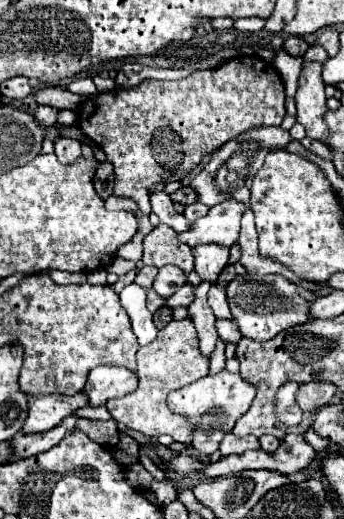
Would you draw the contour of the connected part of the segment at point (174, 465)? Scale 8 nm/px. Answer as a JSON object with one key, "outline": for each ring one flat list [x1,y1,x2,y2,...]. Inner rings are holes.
{"outline":[[288,433,286,439,280,443,280,447,272,453,260,449,260,451,246,451,242,455,230,455,230,457,222,457,220,461,216,463,200,463,196,461,194,457,188,457,188,455,178,455,170,461,170,465,164,465,166,469,174,469,178,473,190,473,190,471,204,471,208,477,226,477,230,473,238,473,238,471,244,471,244,469,270,469,270,471,280,471,280,473,296,473,304,467,308,467,316,457,316,451,308,445,308,441,304,439,304,435,298,435,298,433]]}

